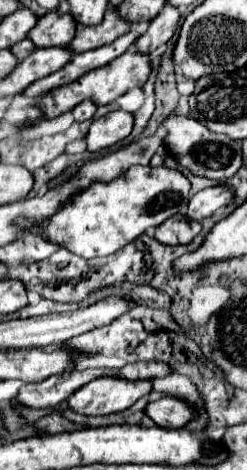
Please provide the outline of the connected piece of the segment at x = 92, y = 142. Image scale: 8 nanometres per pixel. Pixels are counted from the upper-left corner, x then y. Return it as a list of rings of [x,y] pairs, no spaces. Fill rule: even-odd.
[[[122,109],[112,111],[100,119],[94,119],[86,135],[88,151],[100,151],[122,141],[124,137],[130,135],[132,127],[134,127],[134,115]]]

